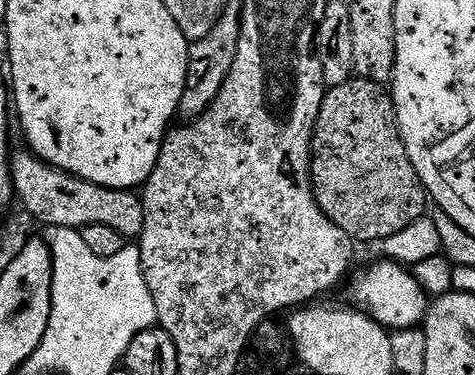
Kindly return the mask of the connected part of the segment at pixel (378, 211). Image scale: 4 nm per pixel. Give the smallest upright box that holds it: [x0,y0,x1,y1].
[311,79,429,243]

